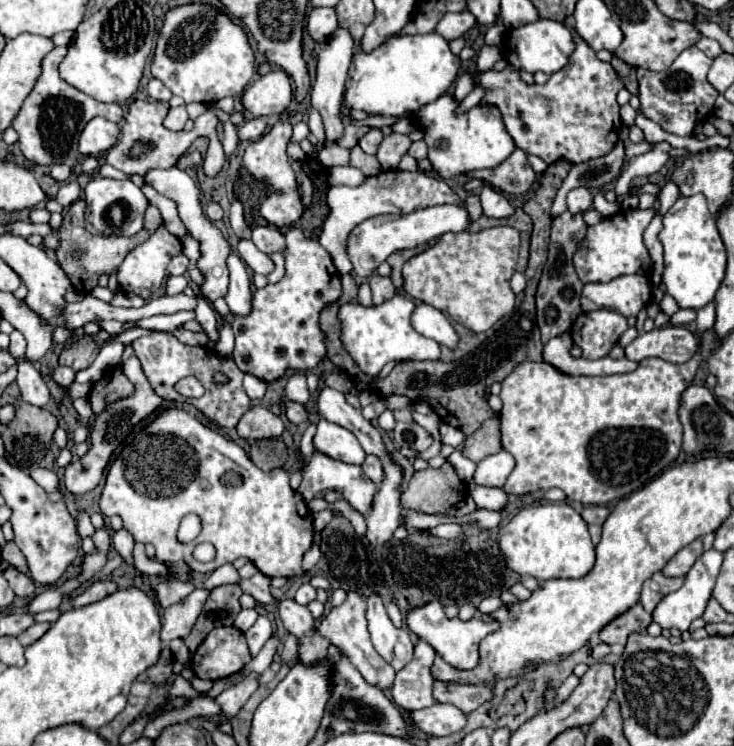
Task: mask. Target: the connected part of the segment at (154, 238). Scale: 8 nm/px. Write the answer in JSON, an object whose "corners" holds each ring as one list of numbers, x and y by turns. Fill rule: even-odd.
{"corners":[[163,225,145,241,141,243,139,247,135,247,127,257,125,261,119,265,117,269,117,279,119,279,119,291,123,293,133,293,133,295,139,295,143,299,149,299,161,285,163,277,167,275,167,263,173,255,179,255,181,253,181,241,171,235]]}

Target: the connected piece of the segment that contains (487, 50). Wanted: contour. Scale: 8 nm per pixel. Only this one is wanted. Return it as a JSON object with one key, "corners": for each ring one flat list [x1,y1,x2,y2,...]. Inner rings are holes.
{"corners":[[483,47,481,53,479,53,479,59,477,59,477,69,479,73,485,73,485,71,491,71,493,65,501,59,501,49,499,47]]}

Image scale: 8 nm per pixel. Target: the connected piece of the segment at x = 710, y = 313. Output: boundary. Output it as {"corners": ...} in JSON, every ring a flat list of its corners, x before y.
{"corners":[[709,301,705,307,697,311,697,327,699,331,707,331,713,327,713,323,715,323,715,301]]}

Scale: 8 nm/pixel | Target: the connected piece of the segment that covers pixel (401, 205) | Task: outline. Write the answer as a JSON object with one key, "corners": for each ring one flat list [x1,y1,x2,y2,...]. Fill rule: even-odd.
{"corners":[[399,169,381,171,379,175,367,177,359,187,337,185,327,191,327,205,329,205,331,213,325,219,319,243,329,251,331,259,341,275,351,273,353,267,351,267,351,261,347,259,347,253,345,253,345,239,347,239,351,227,355,227,361,221,375,217,375,215,393,213,393,211,411,213,417,209,425,209,431,205,445,205,445,203,459,205,461,199,453,193,453,189,443,179,433,177,433,175,425,175,419,171,399,171]]}

